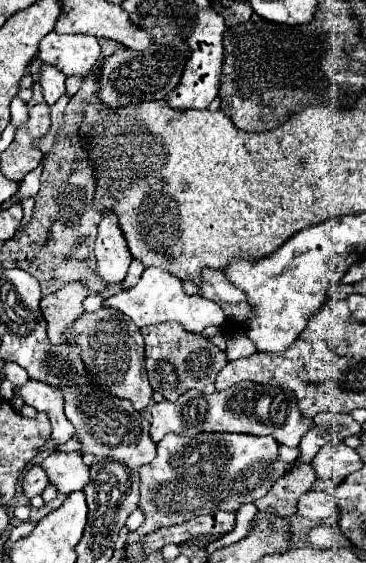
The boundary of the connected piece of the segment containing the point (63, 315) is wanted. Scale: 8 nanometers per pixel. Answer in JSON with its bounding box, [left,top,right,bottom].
[40,282,88,344]

